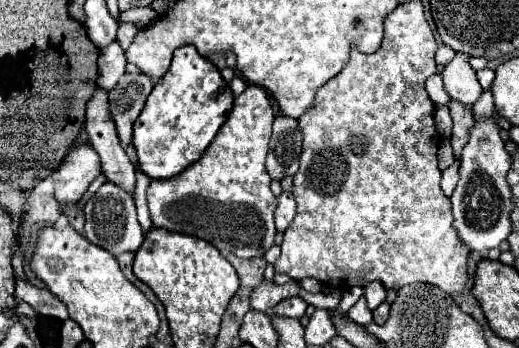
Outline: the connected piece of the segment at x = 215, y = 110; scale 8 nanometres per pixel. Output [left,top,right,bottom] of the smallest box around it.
[133,47,233,179]

